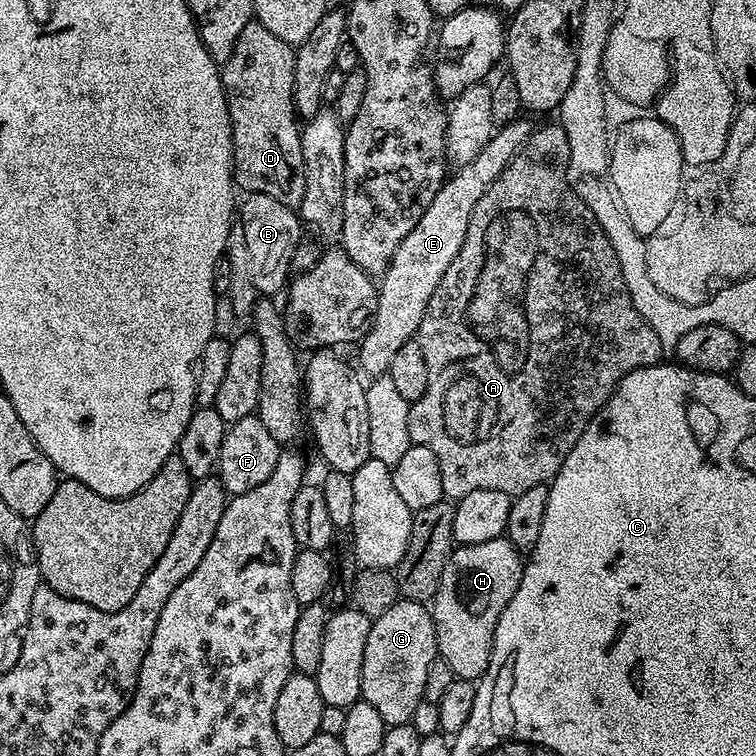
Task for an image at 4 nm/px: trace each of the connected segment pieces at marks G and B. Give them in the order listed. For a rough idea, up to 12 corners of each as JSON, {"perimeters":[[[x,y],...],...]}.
{"perimeters":[[[397,600],[375,617],[362,699],[385,726],[425,703],[437,659],[429,605]],[[250,192],[238,228],[264,298],[283,293],[302,237],[299,215]]]}

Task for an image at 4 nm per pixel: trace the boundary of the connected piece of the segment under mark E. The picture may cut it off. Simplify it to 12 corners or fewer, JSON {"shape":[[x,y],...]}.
{"shape":[[534,124],[497,127],[445,179],[378,280],[359,367],[385,375],[458,258],[478,198]]}

